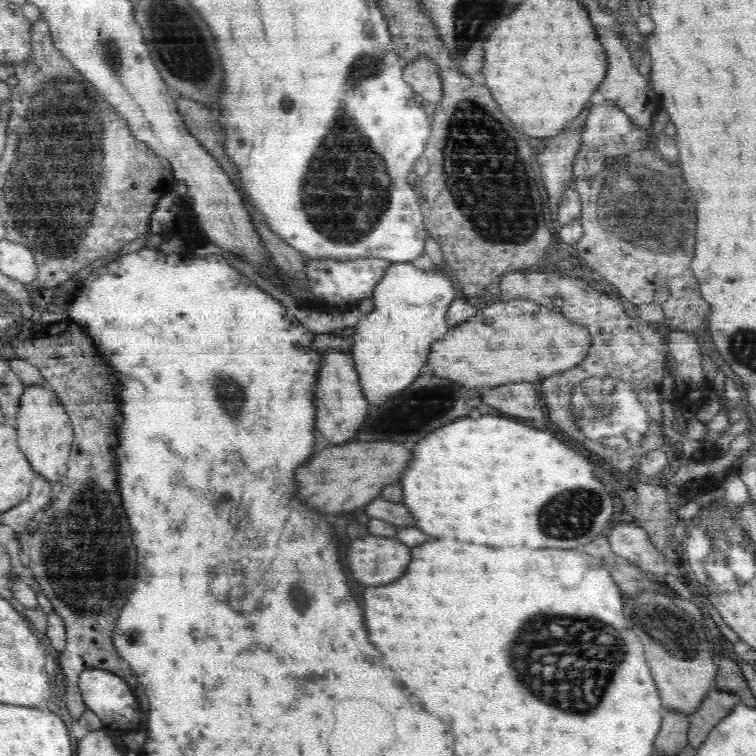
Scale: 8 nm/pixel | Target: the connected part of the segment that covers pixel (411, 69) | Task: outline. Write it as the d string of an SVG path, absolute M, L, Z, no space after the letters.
M418 55L416 60L404 63L404 82L407 82L416 97L439 105L444 94L439 66L432 63L426 55Z

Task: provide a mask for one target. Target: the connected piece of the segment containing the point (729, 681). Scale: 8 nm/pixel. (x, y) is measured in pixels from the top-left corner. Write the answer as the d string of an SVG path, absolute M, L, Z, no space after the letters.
M714 656L714 662L718 666L717 670L720 670L714 682L716 688L726 690L726 692L735 695L738 694L740 698L744 698L743 704L746 704L746 706L754 706L754 696L748 690L748 684L742 678L742 672L736 666L736 662L730 660L730 658L722 658L722 656Z

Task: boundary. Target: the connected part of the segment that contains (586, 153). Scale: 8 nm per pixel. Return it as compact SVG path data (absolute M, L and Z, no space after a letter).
M599 99L585 119L581 145L572 165L574 180L576 178L594 178L594 176L598 176L598 172L602 172L606 168L608 162L649 146L650 133L636 126L626 113L610 102Z

